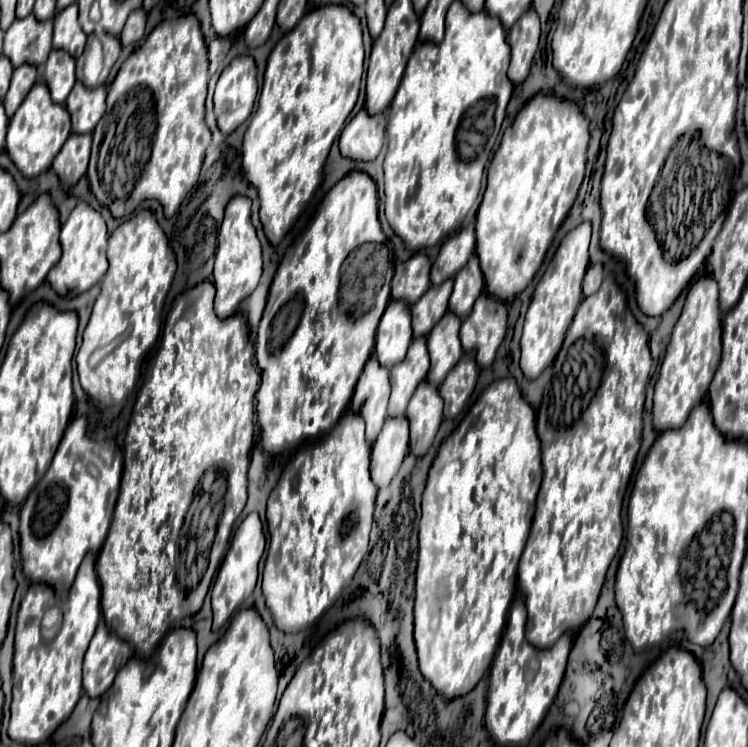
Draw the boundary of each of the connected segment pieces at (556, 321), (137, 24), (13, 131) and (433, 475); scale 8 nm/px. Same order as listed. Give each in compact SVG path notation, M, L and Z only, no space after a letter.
M583 221L575 229L571 229L563 239L553 255L549 267L545 269L541 281L535 287L531 305L525 315L523 323L523 335L521 335L521 369L527 379L535 379L547 365L553 363L557 351L561 349L565 331L575 315L577 305L583 299L581 293L581 281L585 275L585 269L589 265L589 239L591 239L591 223Z
M139 7L137 11L131 11L131 15L125 23L125 31L121 31L121 35L119 35L121 43L129 45L129 43L139 41L145 33L145 21L147 21L147 13L143 11L143 7Z
M35 81L19 109L9 121L7 127L7 141L5 141L5 151L15 163L15 167L23 173L23 177L37 177L39 173L47 171L53 163L53 157L61 149L61 143L71 135L71 119L69 111L61 103L53 103L49 97L49 89L43 81Z
M513 377L497 379L493 381L473 403L473 407L467 411L467 415L461 419L461 423L441 441L437 455L433 459L433 465L429 469L427 485L423 491L423 501L421 501L421 521L419 521L419 559L417 559L417 573L415 573L415 645L417 645L417 655L419 655L419 669L423 677L445 697L453 699L459 695L469 693L477 681L485 675L489 669L493 655L499 647L503 627L507 621L507 611L515 593L515 581L517 581L517 563L521 557L521 551L525 547L525 539L529 535L531 527L531 517L533 517L533 503L539 491L541 483L541 443L535 433L535 415L529 403L525 403L517 383Z

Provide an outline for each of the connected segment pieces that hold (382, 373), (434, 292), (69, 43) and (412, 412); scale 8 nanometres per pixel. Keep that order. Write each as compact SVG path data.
M371 355L365 363L365 371L357 381L351 407L361 413L367 425L369 445L375 443L383 421L387 417L387 399L389 399L389 369L377 363L377 357Z
M447 279L437 287L431 285L429 291L425 291L425 295L421 295L421 299L411 305L413 337L425 337L433 329L437 319L441 319L441 315L447 311L451 289L453 289L453 279Z
M71 3L55 13L53 19L53 49L65 49L75 59L83 53L87 35L77 21L77 5Z
M421 381L409 401L407 417L411 423L411 453L421 457L431 447L443 419L443 399L439 389L429 381Z

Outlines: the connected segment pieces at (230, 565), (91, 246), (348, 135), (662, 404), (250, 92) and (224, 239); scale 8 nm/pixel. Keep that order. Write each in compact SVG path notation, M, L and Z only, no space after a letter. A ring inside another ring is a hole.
M249 513L241 523L239 527L235 529L233 533L233 539L231 539L231 545L229 545L229 551L223 559L223 563L219 565L219 571L217 571L217 579L215 579L215 585L213 585L213 591L211 591L211 607L213 607L213 629L219 631L231 617L233 613L239 609L239 605L251 595L251 591L255 589L255 583L257 583L257 565L263 557L263 549L265 549L265 535L263 535L263 525L259 521L259 515L257 513Z
M79 201L75 205L75 209L71 211L69 219L61 225L61 249L63 249L63 255L53 265L53 269L49 271L47 281L51 283L51 287L59 295L75 297L75 295L87 291L107 271L105 247L107 247L107 227L105 227L105 219L91 205L87 205L85 201Z
M361 109L345 125L339 137L341 155L351 159L361 159L361 161L373 161L383 147L385 125L387 125L385 113L369 115L365 109Z
M711 273L699 277L685 297L681 317L677 319L653 397L653 427L655 431L677 429L685 423L689 411L705 399L709 383L721 361L721 311L717 301L717 281Z
M237 55L223 69L213 97L217 125L223 135L229 135L251 115L257 91L255 59L251 55Z
M233 195L225 207L225 217L219 227L217 235L217 249L215 249L215 269L213 269L213 283L215 283L215 313L217 317L225 319L233 315L239 303L257 287L261 277L261 245L251 223L251 199L245 195Z

